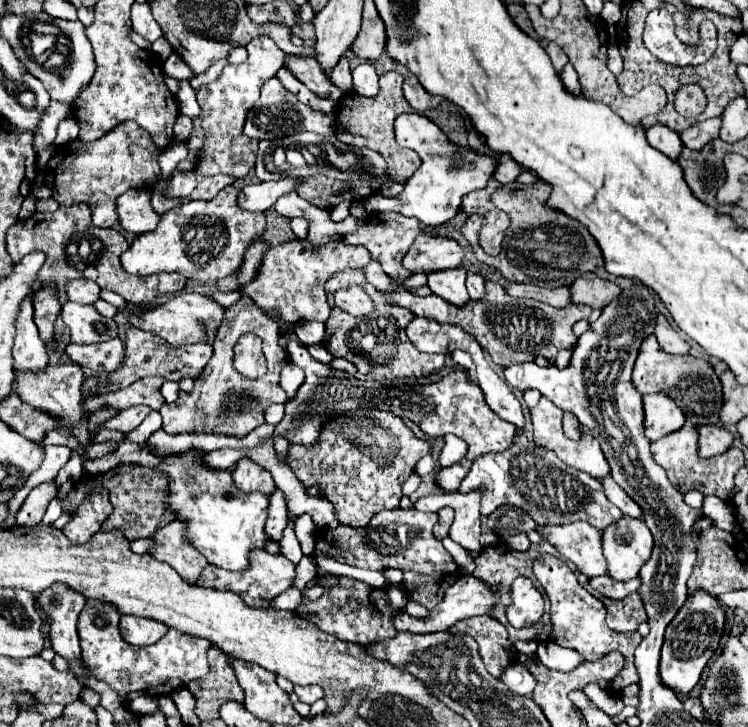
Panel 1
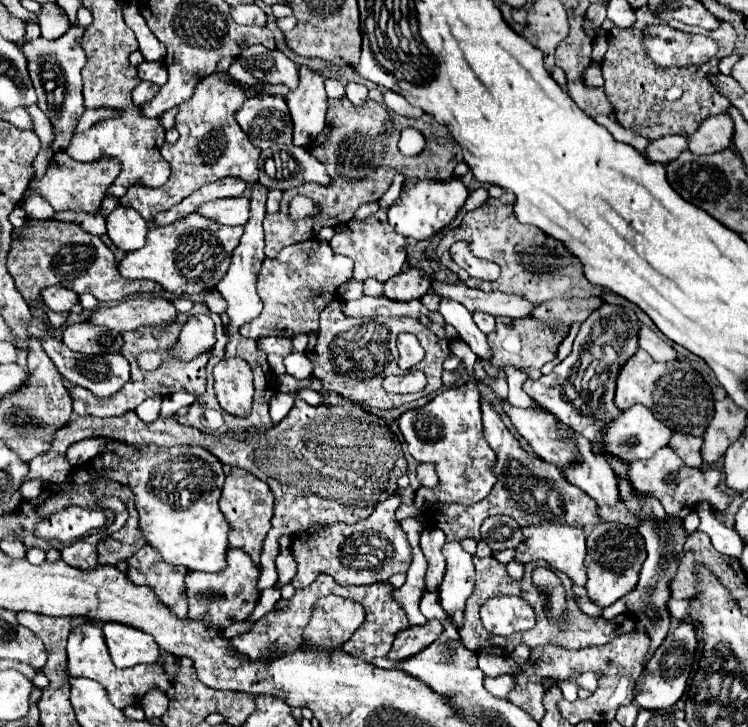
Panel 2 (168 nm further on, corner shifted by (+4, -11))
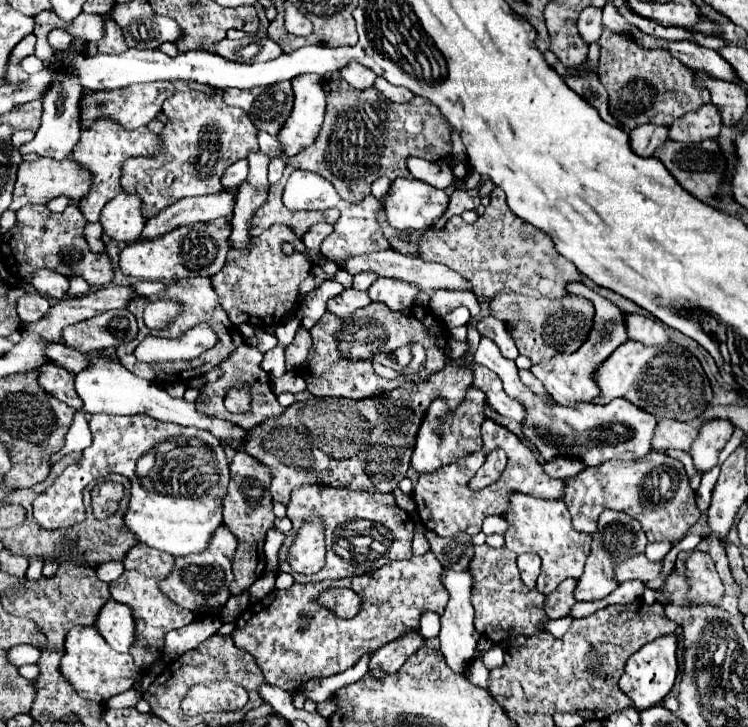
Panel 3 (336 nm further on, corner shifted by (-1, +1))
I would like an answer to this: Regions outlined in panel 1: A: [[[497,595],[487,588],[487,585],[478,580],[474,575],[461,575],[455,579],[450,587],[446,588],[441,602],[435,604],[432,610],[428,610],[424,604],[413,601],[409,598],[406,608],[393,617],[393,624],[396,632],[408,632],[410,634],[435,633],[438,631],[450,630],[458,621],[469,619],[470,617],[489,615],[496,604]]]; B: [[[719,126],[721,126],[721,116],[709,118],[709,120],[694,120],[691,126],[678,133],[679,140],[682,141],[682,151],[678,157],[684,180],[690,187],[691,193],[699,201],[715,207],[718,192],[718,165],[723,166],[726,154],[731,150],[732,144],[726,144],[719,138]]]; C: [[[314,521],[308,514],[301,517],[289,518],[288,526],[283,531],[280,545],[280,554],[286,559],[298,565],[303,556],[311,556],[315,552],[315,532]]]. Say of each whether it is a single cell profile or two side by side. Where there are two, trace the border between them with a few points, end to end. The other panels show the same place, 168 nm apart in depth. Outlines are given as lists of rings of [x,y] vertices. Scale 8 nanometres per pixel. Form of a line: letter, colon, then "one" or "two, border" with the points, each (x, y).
A: two, border (428, 610), (424, 616), (420, 617), (412, 616), (403, 611)
B: two, border (718, 138), (713, 138), (699, 149), (684, 148)
C: two, border (295, 518), (292, 528), (303, 555)

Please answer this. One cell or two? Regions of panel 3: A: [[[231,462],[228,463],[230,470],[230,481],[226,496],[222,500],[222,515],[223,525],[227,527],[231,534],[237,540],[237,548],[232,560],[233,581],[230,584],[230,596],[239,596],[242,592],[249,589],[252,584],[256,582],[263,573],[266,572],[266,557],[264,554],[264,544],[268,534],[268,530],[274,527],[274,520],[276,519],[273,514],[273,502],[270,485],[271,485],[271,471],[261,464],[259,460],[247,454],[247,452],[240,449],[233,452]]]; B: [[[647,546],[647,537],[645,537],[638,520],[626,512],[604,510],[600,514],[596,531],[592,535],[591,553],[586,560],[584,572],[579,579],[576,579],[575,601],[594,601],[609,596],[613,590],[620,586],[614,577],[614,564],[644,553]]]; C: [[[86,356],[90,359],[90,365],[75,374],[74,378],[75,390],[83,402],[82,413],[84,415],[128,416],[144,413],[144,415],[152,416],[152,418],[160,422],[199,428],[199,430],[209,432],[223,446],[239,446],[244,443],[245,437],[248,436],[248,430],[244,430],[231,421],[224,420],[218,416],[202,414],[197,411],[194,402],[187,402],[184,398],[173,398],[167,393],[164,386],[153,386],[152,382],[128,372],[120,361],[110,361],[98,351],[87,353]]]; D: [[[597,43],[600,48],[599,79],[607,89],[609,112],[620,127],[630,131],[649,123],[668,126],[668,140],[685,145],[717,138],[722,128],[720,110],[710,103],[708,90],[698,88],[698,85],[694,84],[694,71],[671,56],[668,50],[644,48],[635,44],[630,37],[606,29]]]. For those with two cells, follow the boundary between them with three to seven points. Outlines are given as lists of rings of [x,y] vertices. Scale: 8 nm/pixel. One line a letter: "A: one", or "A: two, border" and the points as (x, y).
A: one
B: one
C: one
D: two, border (709, 103), (688, 111), (676, 118), (668, 126)

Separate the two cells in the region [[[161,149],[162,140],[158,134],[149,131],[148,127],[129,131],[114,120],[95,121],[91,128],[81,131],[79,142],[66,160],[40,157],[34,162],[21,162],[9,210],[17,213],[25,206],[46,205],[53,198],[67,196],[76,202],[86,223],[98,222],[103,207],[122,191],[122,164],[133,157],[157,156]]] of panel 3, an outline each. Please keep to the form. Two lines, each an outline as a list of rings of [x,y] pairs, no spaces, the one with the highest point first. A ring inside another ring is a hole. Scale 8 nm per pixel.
[[[99,120],[95,121],[88,130],[81,131],[80,140],[73,149],[71,156],[76,164],[79,164],[91,175],[90,190],[76,202],[85,222],[98,222],[103,207],[121,193],[120,173],[123,163],[133,157],[157,156],[161,149],[162,140],[159,139],[158,134],[149,131],[148,127],[129,131],[123,129],[122,125],[117,124],[114,120]]]
[[[72,156],[62,161],[46,157],[40,157],[34,162],[22,161],[18,168],[9,210],[17,213],[20,208],[28,205],[46,205],[59,196],[67,196],[73,202],[77,202],[87,194],[90,188],[91,175],[76,164]]]

